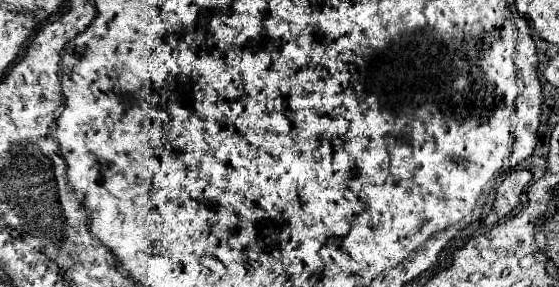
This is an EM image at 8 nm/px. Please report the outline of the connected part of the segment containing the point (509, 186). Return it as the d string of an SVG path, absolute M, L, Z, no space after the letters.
M517 169L517 171L509 173L505 177L505 181L501 183L501 187L497 187L497 191L495 191L495 199L489 207L491 211L484 220L484 224L492 227L499 219L509 215L517 207L521 193L523 193L525 185L529 185L529 181L531 181L531 173L527 169Z

